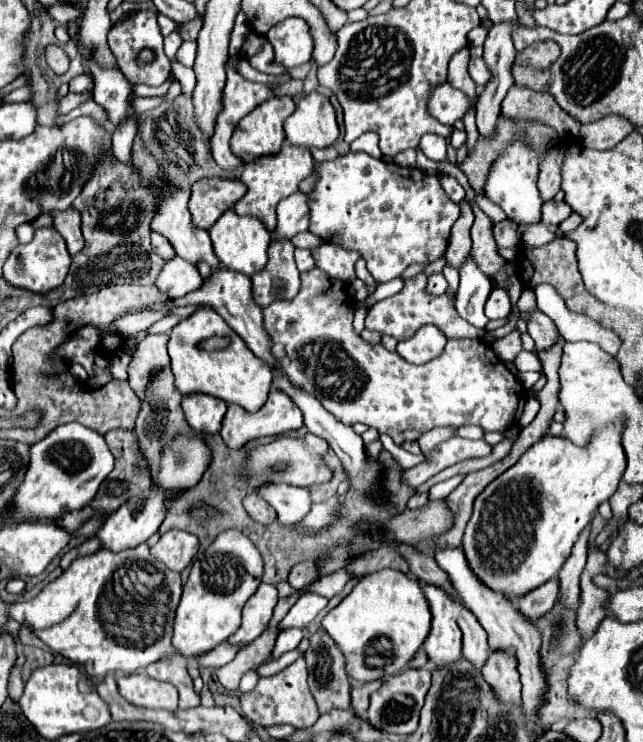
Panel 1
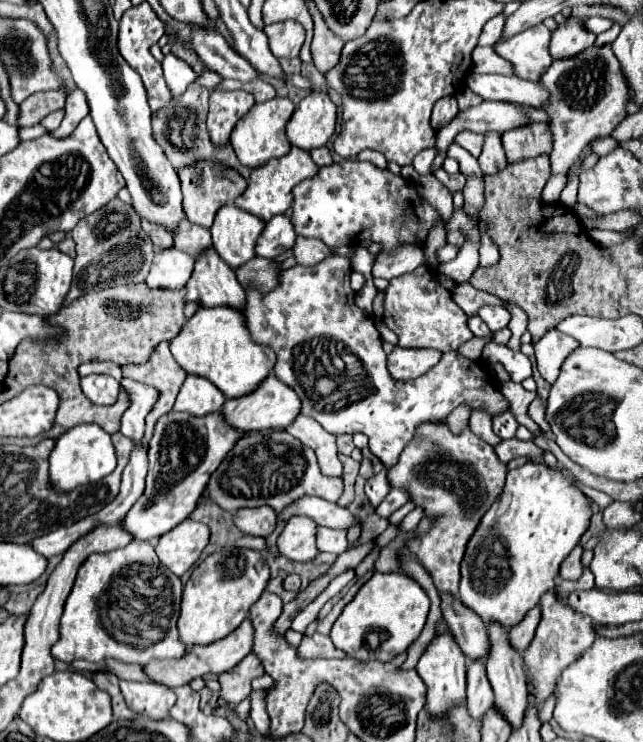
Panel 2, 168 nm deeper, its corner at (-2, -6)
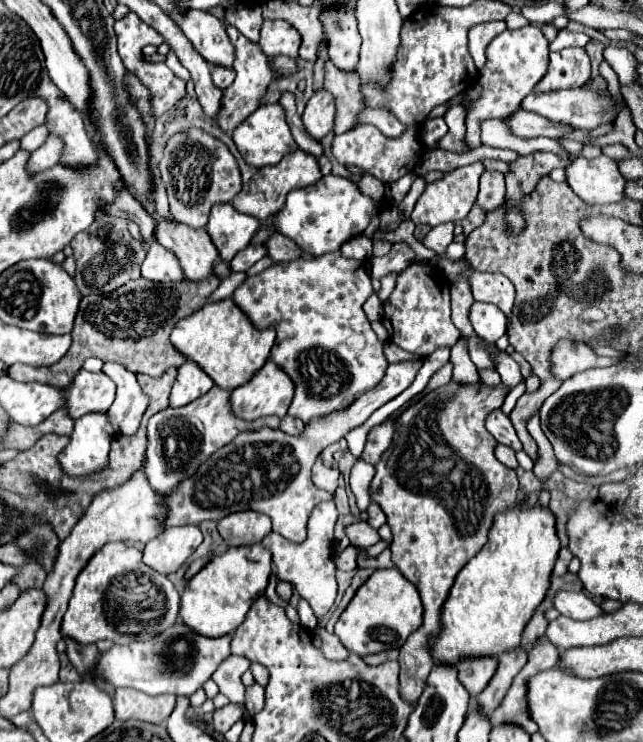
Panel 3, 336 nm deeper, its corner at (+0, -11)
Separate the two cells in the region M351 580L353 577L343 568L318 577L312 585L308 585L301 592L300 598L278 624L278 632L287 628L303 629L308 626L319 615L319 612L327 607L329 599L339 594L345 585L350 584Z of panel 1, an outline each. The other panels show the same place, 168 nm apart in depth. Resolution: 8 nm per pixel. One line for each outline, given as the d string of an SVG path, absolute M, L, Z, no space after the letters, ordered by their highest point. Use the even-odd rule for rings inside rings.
M342 568L331 574L318 577L316 581L313 581L312 585L305 588L304 592L319 594L330 599L339 594L345 585L350 584L351 580L353 580L351 574Z
M301 592L300 598L297 599L294 606L290 608L287 615L278 624L278 632L287 628L305 628L310 622L324 610L329 603L328 598L315 593Z

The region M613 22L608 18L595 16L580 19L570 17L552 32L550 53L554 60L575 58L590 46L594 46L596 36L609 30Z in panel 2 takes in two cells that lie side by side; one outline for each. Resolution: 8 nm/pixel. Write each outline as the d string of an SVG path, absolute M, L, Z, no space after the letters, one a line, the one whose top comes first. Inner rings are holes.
M595 16L592 18L582 19L582 25L587 32L591 32L591 34L595 34L595 36L606 32L613 25L613 22L608 18L603 18L599 16Z
M570 17L552 32L550 53L554 60L575 58L590 46L594 46L595 40L595 34L583 28L582 19Z

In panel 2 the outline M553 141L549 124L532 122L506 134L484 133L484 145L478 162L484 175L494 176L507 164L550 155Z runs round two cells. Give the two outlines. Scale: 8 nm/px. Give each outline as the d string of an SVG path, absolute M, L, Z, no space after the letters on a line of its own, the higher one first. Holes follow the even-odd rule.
M532 122L528 126L507 131L501 135L501 145L510 164L535 159L542 154L550 155L553 141L549 124Z
M484 133L483 151L478 157L478 162L483 174L488 176L497 175L507 167L500 134Z

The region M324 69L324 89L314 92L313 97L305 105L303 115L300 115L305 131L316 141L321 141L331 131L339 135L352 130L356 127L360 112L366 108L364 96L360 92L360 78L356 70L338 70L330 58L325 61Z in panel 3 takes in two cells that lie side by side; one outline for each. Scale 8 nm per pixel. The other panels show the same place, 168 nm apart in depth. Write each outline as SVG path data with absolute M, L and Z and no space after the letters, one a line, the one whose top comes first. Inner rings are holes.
M331 59L325 61L323 88L333 95L336 105L334 133L346 133L356 127L360 112L366 108L360 92L360 78L356 70L342 71Z
M325 89L315 91L304 109L300 119L310 137L321 141L325 135L334 131L336 105L333 95L329 91Z

